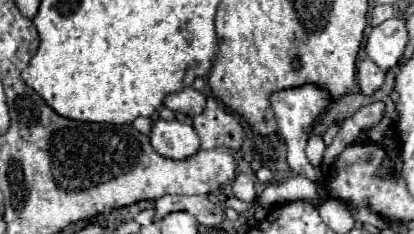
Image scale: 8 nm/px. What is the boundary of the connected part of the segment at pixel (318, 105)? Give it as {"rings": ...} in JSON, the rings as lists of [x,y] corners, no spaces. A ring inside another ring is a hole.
{"rings":[[[301,86],[301,88],[291,88],[291,90],[279,90],[279,92],[273,92],[271,94],[271,104],[273,104],[273,112],[275,112],[275,118],[277,118],[277,126],[279,126],[279,132],[281,136],[285,138],[285,144],[287,144],[287,162],[289,166],[297,172],[297,174],[303,174],[311,180],[317,180],[323,176],[323,170],[321,168],[315,168],[309,164],[309,160],[305,158],[305,146],[307,146],[307,140],[311,136],[311,128],[313,128],[313,120],[317,116],[321,116],[329,104],[331,104],[331,98],[325,90],[317,88],[317,86]]]}

